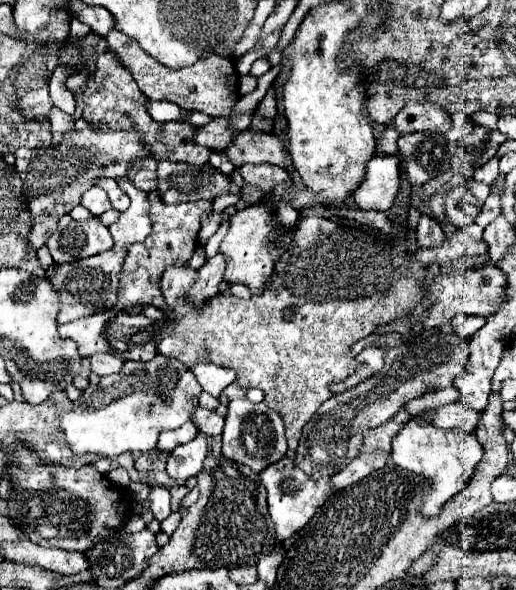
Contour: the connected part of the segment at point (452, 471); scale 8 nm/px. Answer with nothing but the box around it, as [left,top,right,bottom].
[392,421,484,517]

